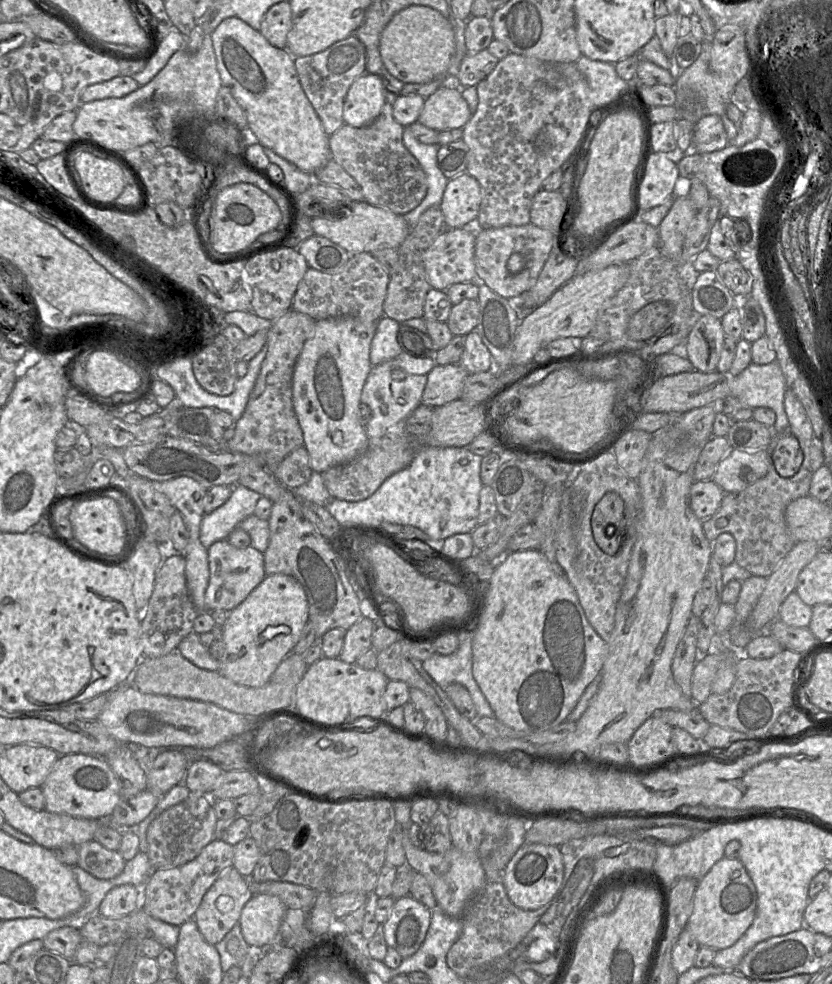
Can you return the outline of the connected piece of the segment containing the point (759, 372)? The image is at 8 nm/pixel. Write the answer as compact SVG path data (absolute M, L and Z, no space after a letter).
M776 360L764 365L750 363L737 376L728 375L728 386L729 396L724 399L723 405L731 405L736 410L768 407L776 415L776 421L770 428L774 428L775 431L783 431L789 427L789 420L784 409L786 382Z

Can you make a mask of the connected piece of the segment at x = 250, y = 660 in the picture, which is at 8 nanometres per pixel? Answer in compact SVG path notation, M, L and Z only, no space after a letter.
M276 573L266 575L249 596L231 612L224 625L224 655L218 673L236 684L259 688L270 680L281 661L292 652L308 621L308 601L302 585L294 577Z

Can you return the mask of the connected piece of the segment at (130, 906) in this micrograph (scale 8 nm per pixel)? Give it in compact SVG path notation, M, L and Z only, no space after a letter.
M131 884L112 888L100 903L97 914L106 918L121 918L141 907L142 892Z

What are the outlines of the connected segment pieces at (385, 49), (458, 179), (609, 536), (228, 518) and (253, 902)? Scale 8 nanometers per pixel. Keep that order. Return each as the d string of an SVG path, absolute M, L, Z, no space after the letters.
M421 5L408 6L396 13L380 36L379 51L387 71L403 83L423 84L451 75L455 54L453 27L437 10Z
M467 172L448 180L440 208L447 228L469 228L477 220L482 201L479 182Z
M615 492L606 493L596 504L591 528L596 544L608 555L616 555L626 536L625 505Z
M242 485L232 487L228 500L211 513L204 515L200 527L200 542L208 549L213 543L227 539L230 532L244 519L253 515L262 497Z
M254 894L243 907L239 919L247 944L261 948L274 942L287 909L277 896Z

